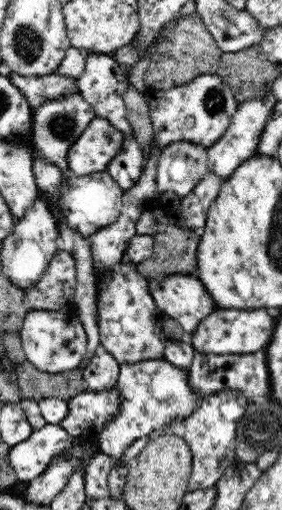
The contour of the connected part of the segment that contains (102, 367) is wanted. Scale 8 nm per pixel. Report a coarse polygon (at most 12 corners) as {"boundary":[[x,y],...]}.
{"boundary":[[99,352],[82,371],[87,391],[114,388],[120,362]]}

